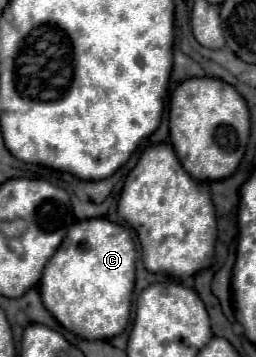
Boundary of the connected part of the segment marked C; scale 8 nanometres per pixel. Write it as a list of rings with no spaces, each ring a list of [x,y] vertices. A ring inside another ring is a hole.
[[[89,218],[78,221],[68,228],[63,244],[43,270],[39,288],[45,308],[59,320],[61,326],[65,326],[67,330],[85,340],[111,340],[127,328],[133,284],[135,284],[135,246],[129,232],[107,218]]]

